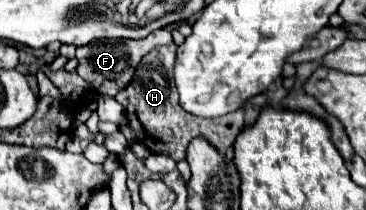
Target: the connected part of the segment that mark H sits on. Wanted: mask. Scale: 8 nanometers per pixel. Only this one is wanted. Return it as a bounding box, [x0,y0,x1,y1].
[115,44,245,162]

